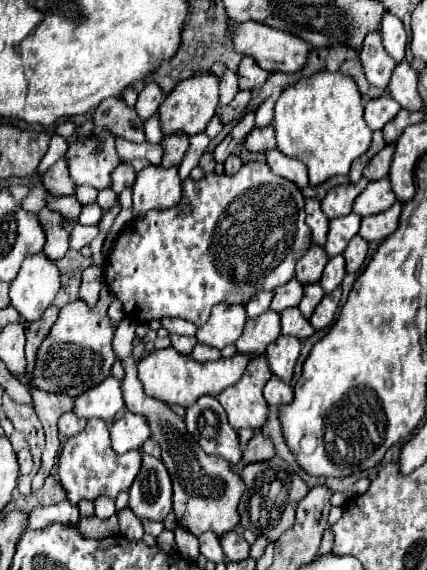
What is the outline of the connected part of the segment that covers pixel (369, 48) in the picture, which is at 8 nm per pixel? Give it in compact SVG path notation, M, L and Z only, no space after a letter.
M379 31L367 33L367 37L363 39L361 49L359 49L359 61L361 61L361 67L363 67L365 79L371 85L375 85L375 87L385 89L387 87L387 81L391 77L391 69L395 69L397 63L383 49Z

